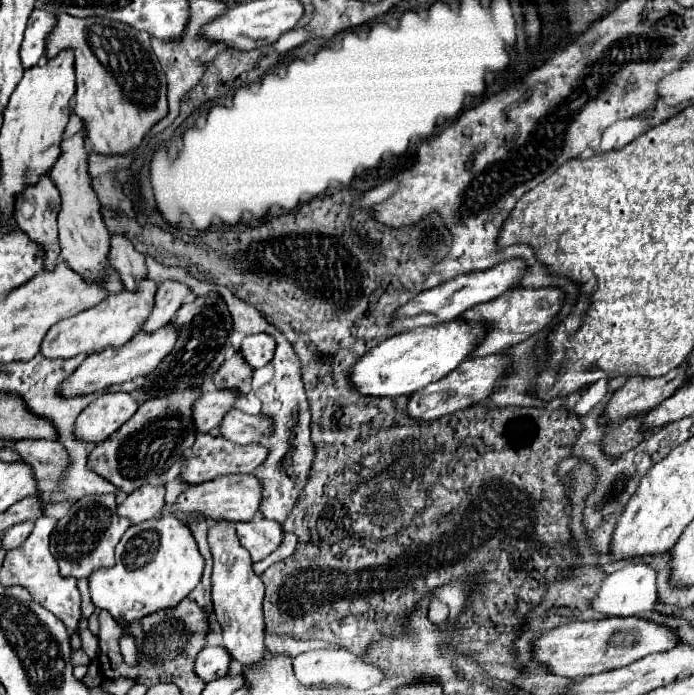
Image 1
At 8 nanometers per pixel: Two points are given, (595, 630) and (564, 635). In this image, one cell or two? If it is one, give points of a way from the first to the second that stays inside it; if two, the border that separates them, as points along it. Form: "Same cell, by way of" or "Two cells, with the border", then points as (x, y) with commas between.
Same cell, by way of (587, 628)

